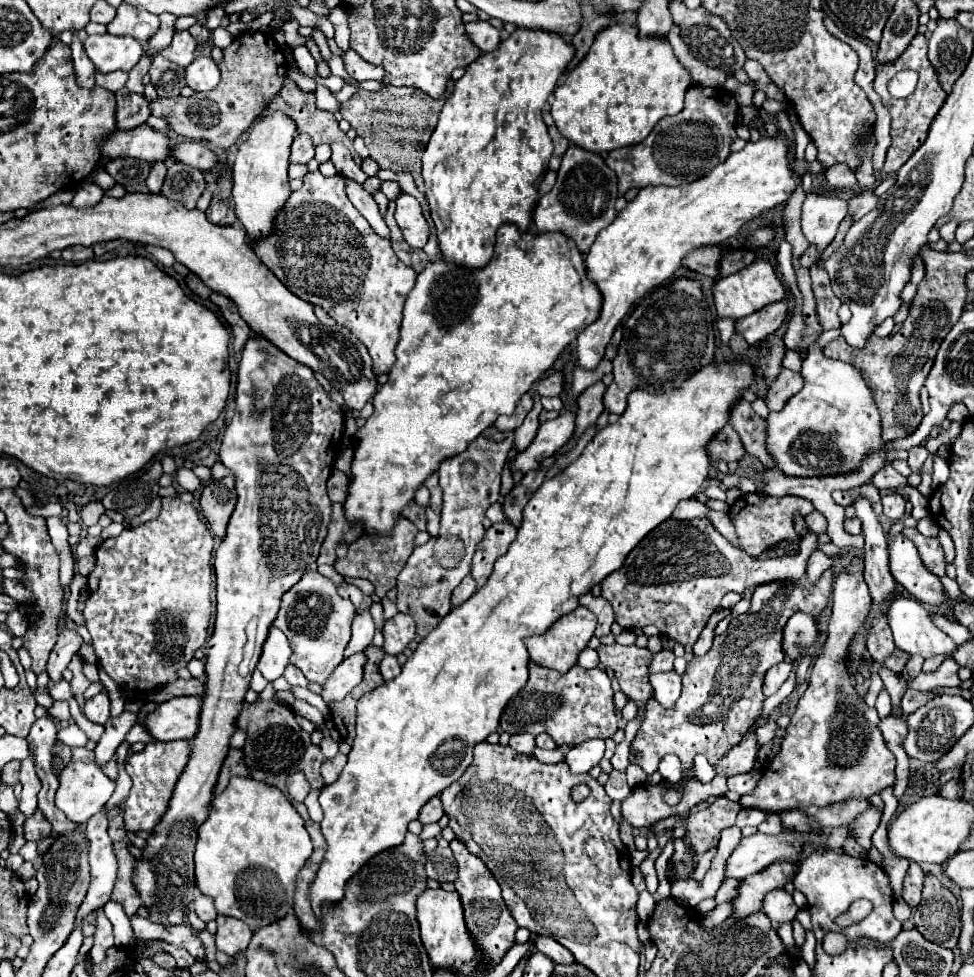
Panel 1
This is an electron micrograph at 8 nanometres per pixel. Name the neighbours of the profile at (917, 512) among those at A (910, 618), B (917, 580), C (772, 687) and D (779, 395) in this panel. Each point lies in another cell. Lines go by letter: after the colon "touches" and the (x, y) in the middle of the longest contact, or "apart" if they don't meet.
A: apart
B: apart
C: apart
D: apart

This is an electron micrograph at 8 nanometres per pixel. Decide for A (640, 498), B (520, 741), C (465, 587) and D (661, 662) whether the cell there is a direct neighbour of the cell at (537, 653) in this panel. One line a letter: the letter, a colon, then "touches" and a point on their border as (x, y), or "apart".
A: touches (545, 632)
B: apart
C: apart
D: apart

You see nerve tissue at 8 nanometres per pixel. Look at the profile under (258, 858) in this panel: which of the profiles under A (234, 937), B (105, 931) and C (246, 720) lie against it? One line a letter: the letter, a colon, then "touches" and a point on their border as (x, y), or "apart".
A: touches (239, 919)
B: apart
C: touches (269, 784)

